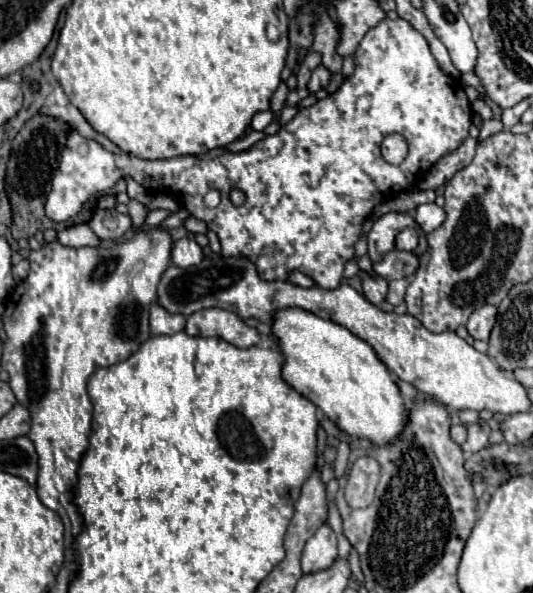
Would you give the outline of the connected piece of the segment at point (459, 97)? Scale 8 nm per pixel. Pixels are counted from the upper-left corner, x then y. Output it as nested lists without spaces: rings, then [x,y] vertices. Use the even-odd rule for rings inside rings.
[[[386,17],[386,19],[380,21],[374,29],[370,29],[370,31],[364,35],[364,39],[360,41],[360,45],[358,45],[358,49],[356,49],[356,53],[354,53],[354,65],[356,65],[354,75],[348,77],[336,93],[332,93],[332,95],[320,99],[320,101],[314,103],[312,107],[300,109],[300,111],[296,113],[296,117],[294,117],[288,125],[280,127],[278,133],[264,137],[262,141],[258,141],[256,145],[252,145],[250,149],[240,151],[240,153],[232,153],[232,151],[228,151],[228,149],[214,149],[212,153],[202,153],[202,155],[196,155],[196,157],[190,155],[190,157],[174,157],[174,159],[166,159],[166,161],[146,161],[146,159],[138,159],[138,157],[128,155],[128,153],[124,153],[124,155],[114,155],[114,153],[106,151],[100,143],[90,141],[90,139],[84,139],[76,129],[72,129],[72,131],[68,133],[68,143],[66,143],[66,149],[64,149],[64,153],[62,153],[60,167],[58,167],[58,171],[54,173],[54,179],[52,179],[52,189],[50,189],[50,195],[48,195],[48,201],[46,201],[46,215],[48,215],[50,219],[54,219],[54,221],[66,221],[66,219],[78,215],[80,209],[82,209],[82,205],[88,201],[88,197],[96,195],[96,191],[102,193],[102,191],[110,189],[120,177],[132,175],[150,195],[156,195],[156,193],[172,193],[172,195],[176,195],[178,201],[180,201],[180,205],[182,205],[184,209],[188,209],[196,219],[202,219],[202,221],[208,225],[208,229],[212,229],[212,231],[220,237],[220,245],[222,245],[222,255],[224,255],[224,257],[230,257],[230,255],[236,255],[236,257],[238,257],[238,255],[244,255],[244,257],[248,257],[250,261],[256,263],[258,273],[260,273],[262,279],[266,279],[266,281],[286,279],[288,273],[290,273],[292,269],[296,269],[296,271],[308,275],[310,279],[314,279],[316,285],[320,285],[320,287],[324,287],[324,289],[336,289],[336,287],[340,285],[340,281],[342,281],[344,263],[346,263],[348,259],[354,259],[354,243],[360,239],[362,223],[364,223],[364,219],[372,213],[372,209],[374,209],[382,199],[386,199],[388,195],[400,193],[400,191],[404,191],[404,189],[416,185],[418,173],[428,171],[442,155],[446,155],[448,151],[456,149],[456,147],[468,137],[468,129],[470,129],[470,125],[472,125],[472,111],[470,111],[470,103],[468,103],[468,97],[466,97],[466,93],[464,93],[462,83],[458,81],[458,93],[456,93],[454,81],[452,81],[450,77],[446,77],[446,75],[440,71],[436,59],[434,59],[432,53],[430,53],[430,47],[428,47],[428,43],[426,43],[426,39],[424,39],[408,21],[404,21],[404,19],[392,21],[392,19]],[[390,133],[402,133],[404,139],[406,139],[406,143],[408,143],[408,155],[406,155],[406,159],[404,159],[400,165],[390,165],[390,163],[386,163],[384,157],[380,155],[380,143],[382,143],[382,139],[384,139],[386,135],[390,135]],[[232,187],[242,189],[242,191],[246,193],[244,205],[234,207],[234,205],[230,203],[228,193],[230,193]],[[210,189],[218,189],[218,191],[220,191],[220,197],[222,197],[222,199],[220,199],[220,205],[214,207],[214,209],[208,209],[208,207],[204,205],[204,195],[206,195]]]

